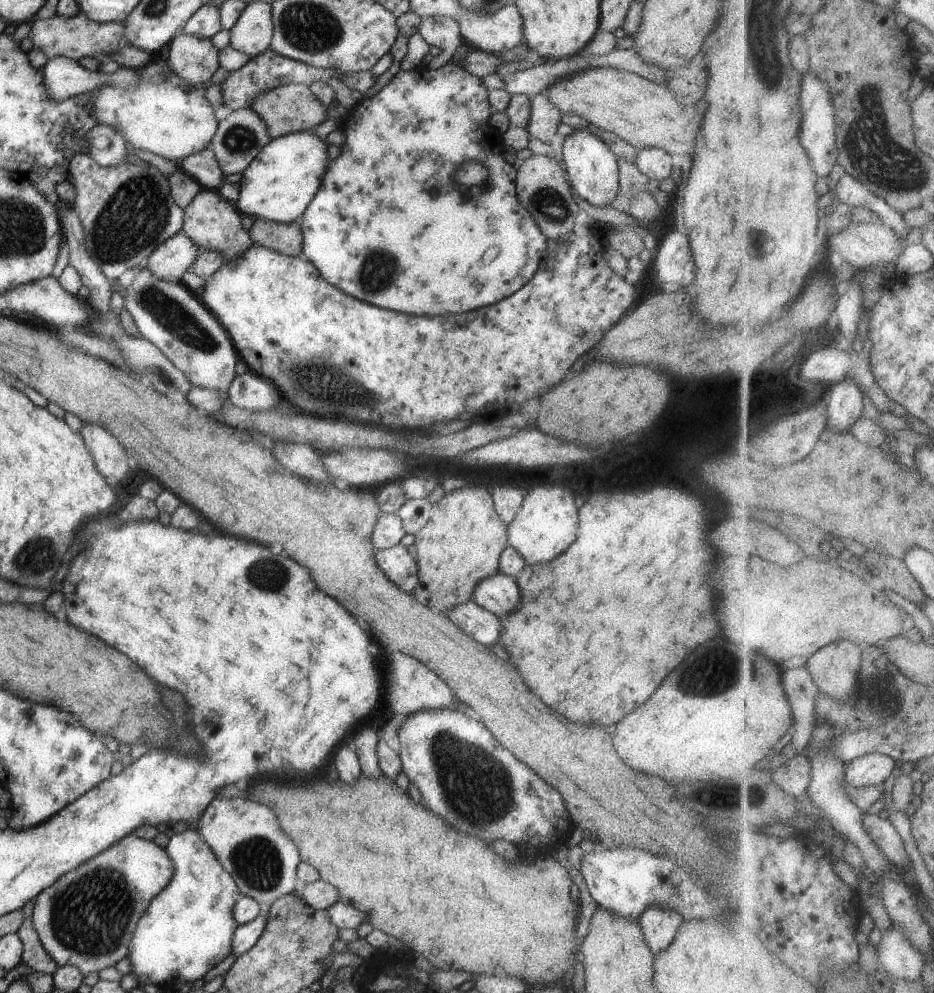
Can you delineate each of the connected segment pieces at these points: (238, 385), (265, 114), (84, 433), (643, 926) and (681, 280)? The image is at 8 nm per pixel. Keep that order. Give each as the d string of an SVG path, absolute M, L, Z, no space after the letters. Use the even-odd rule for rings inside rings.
M248 370L242 376L236 376L228 386L228 401L234 406L261 412L279 404L281 396L276 386L264 376L256 375L256 372Z
M291 83L266 90L260 96L256 96L256 100L252 100L250 108L256 114L260 114L260 120L264 120L271 139L303 131L314 131L328 117L326 106L322 106L322 102L316 100L316 96L312 94L311 88L304 84Z
M96 424L83 425L79 434L86 442L86 448L94 460L96 470L112 485L130 476L128 454L124 454L124 448L118 444L118 440L112 434L108 434L104 428Z
M650 906L638 920L640 930L644 934L644 942L648 944L652 954L658 954L672 944L683 922L679 912L656 906Z
M672 230L668 232L660 246L657 246L658 254L656 260L652 260L652 267L655 281L659 284L690 284L694 282L694 274L696 274L696 266L692 260L692 252L688 246L688 236Z

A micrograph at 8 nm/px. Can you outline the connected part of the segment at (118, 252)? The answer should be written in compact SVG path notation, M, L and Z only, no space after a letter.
M76 152L66 171L76 190L72 209L82 224L86 252L111 282L130 268L144 266L157 246L181 233L184 210L172 198L169 176L156 166L122 162L102 168L88 154Z

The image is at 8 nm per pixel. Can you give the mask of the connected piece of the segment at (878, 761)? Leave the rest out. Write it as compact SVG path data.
M871 753L850 762L847 780L854 788L882 785L892 776L898 762L892 756L882 753Z

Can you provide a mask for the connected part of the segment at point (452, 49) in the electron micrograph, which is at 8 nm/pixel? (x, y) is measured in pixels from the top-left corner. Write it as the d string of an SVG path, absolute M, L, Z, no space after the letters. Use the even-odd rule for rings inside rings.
M444 16L425 17L417 32L426 44L436 46L448 54L454 55L463 42L458 22Z

